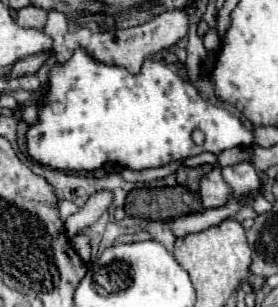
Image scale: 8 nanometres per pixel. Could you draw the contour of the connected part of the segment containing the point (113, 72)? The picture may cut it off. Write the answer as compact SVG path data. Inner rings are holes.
M77 50L71 60L57 64L49 74L49 92L39 108L39 124L27 132L29 156L55 170L97 170L107 160L119 162L129 170L157 168L173 160L197 156L201 152L221 154L227 148L251 146L253 134L241 124L241 120L229 114L225 108L213 106L199 96L199 90L173 68L147 58L139 74L131 74L119 66L107 66L93 60L85 50ZM199 128L205 132L203 146L193 144L191 132Z

